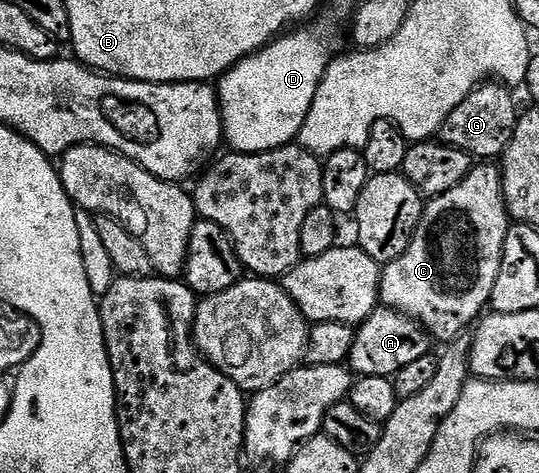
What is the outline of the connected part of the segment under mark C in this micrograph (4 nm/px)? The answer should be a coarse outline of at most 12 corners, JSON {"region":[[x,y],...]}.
{"region":[[499,168],[423,206],[381,268],[381,306],[431,340],[487,310],[506,213]]}

